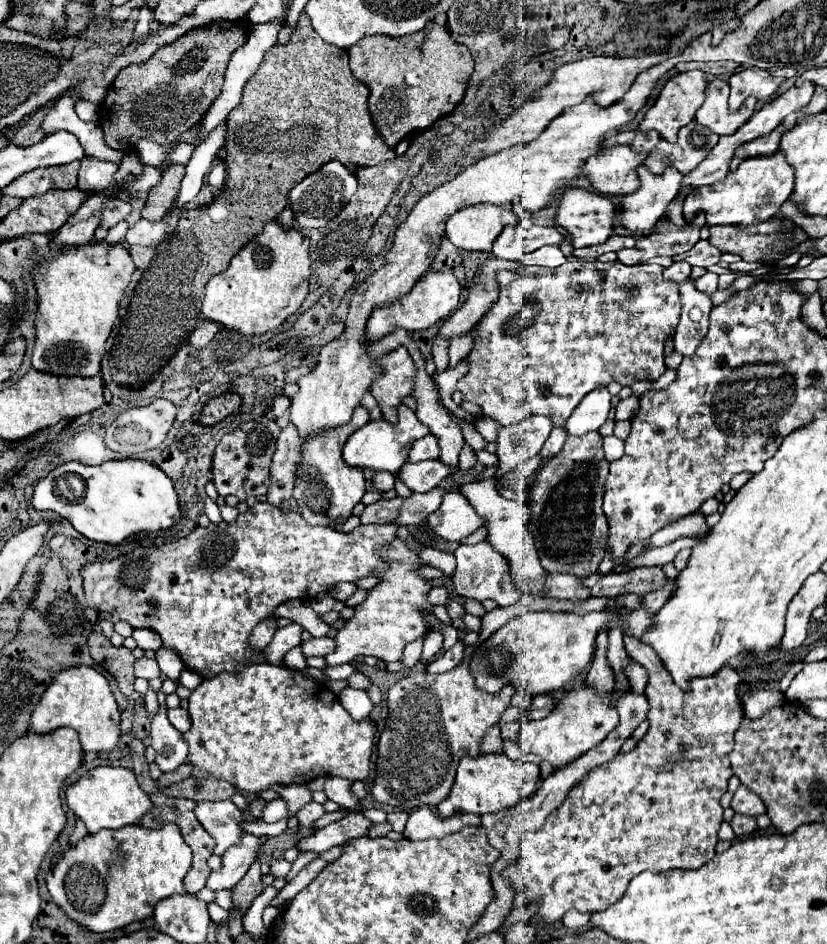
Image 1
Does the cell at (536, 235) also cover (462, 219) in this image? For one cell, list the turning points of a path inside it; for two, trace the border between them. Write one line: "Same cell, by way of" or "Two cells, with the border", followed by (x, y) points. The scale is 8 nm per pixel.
Two cells, with the border (491, 251), (493, 242), (501, 235), (501, 232), (504, 231), (504, 229), (508, 227), (508, 225), (516, 226), (519, 221)

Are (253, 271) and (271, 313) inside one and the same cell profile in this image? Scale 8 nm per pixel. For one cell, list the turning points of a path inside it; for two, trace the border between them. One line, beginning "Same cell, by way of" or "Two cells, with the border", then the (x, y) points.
Same cell, by way of (261, 292)

